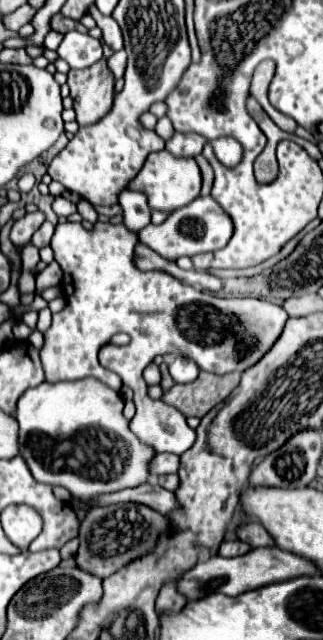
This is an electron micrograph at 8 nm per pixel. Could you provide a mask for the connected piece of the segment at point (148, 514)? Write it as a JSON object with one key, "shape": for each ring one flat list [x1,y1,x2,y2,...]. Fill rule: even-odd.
{"shape":[[112,504,104,508,92,508,86,512,80,524,80,548,76,554,76,564,80,570,90,572,98,578,106,578,120,570,134,558,140,558,156,546,158,534,168,530,168,518,156,514,156,510,140,504]]}

